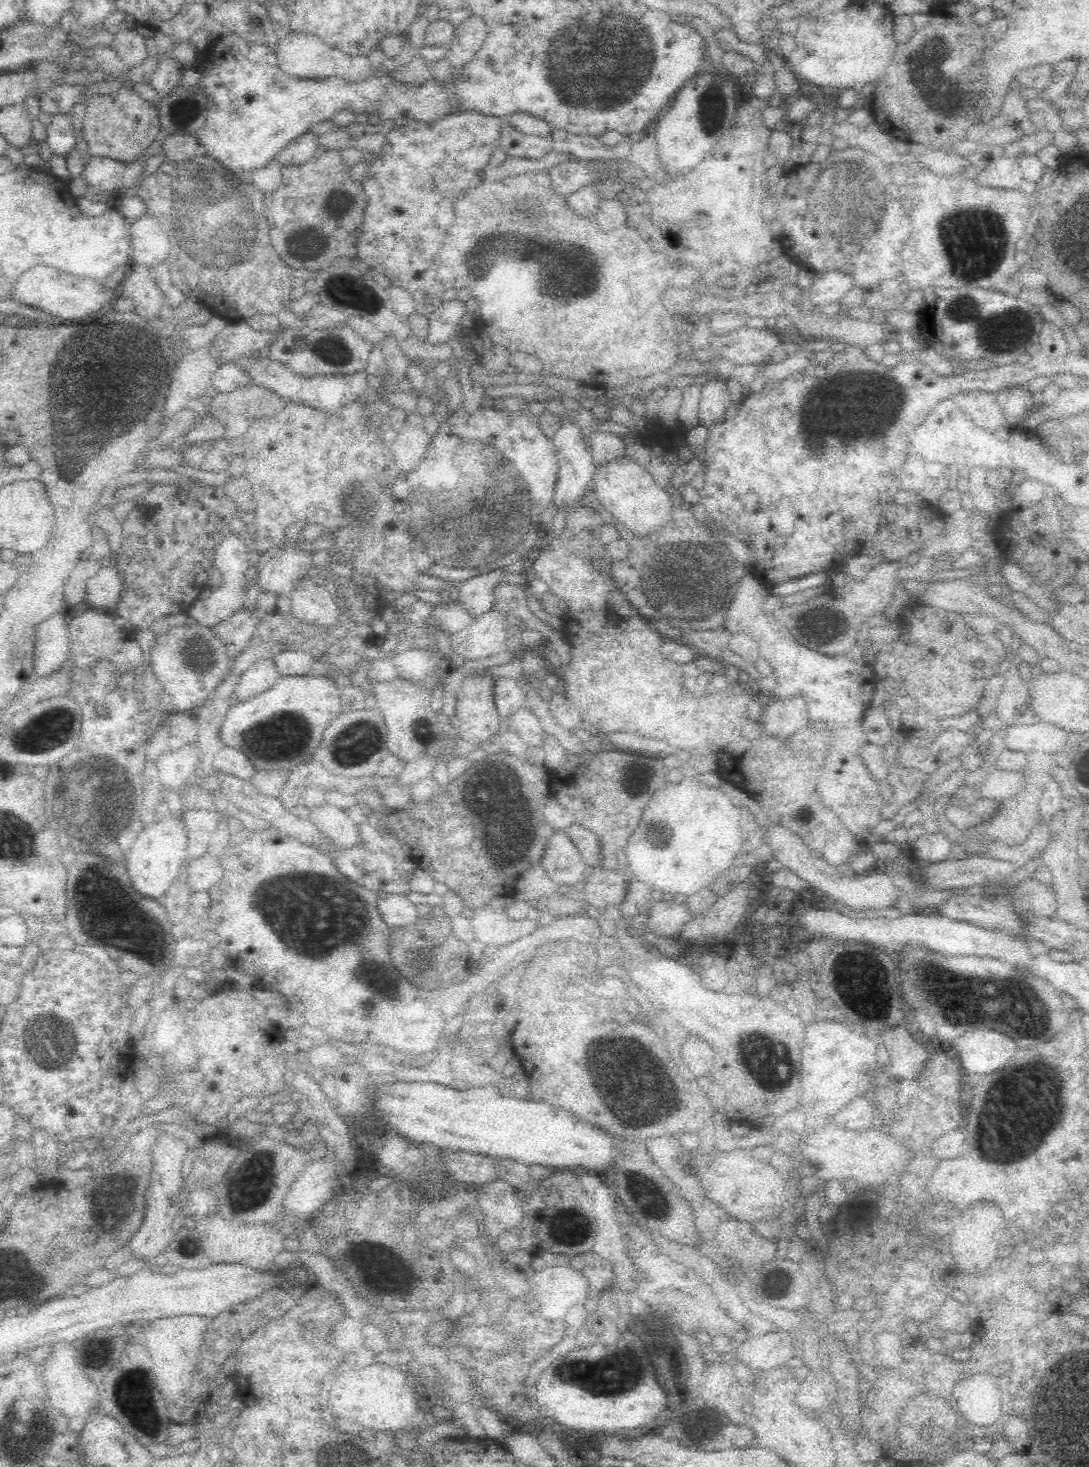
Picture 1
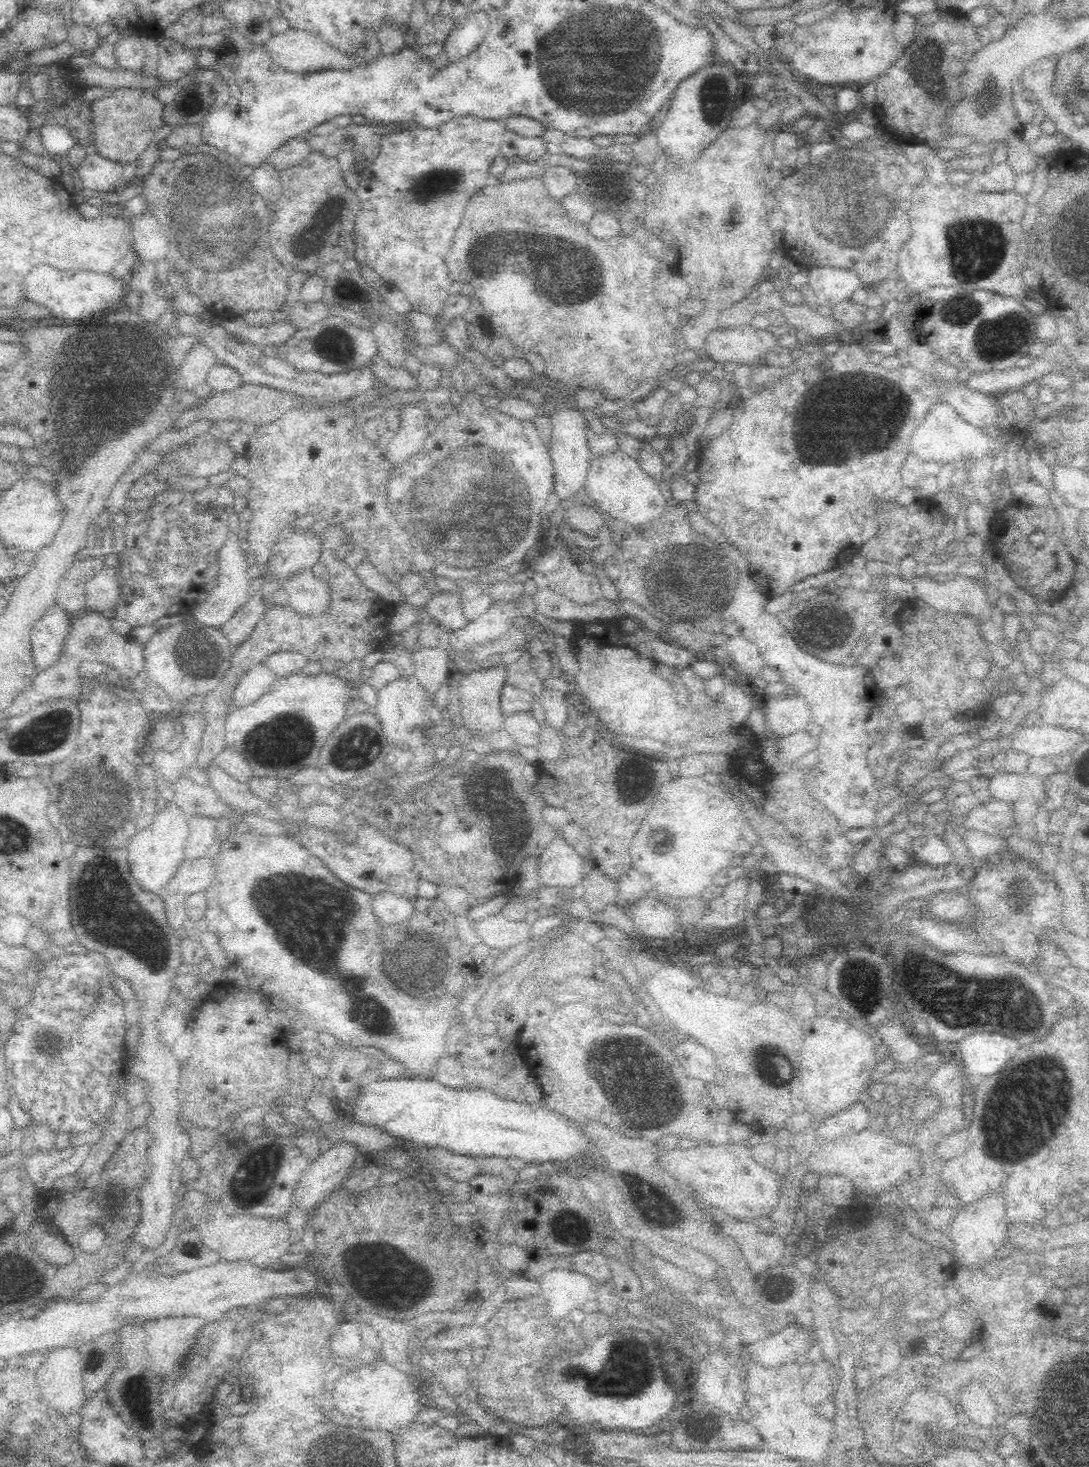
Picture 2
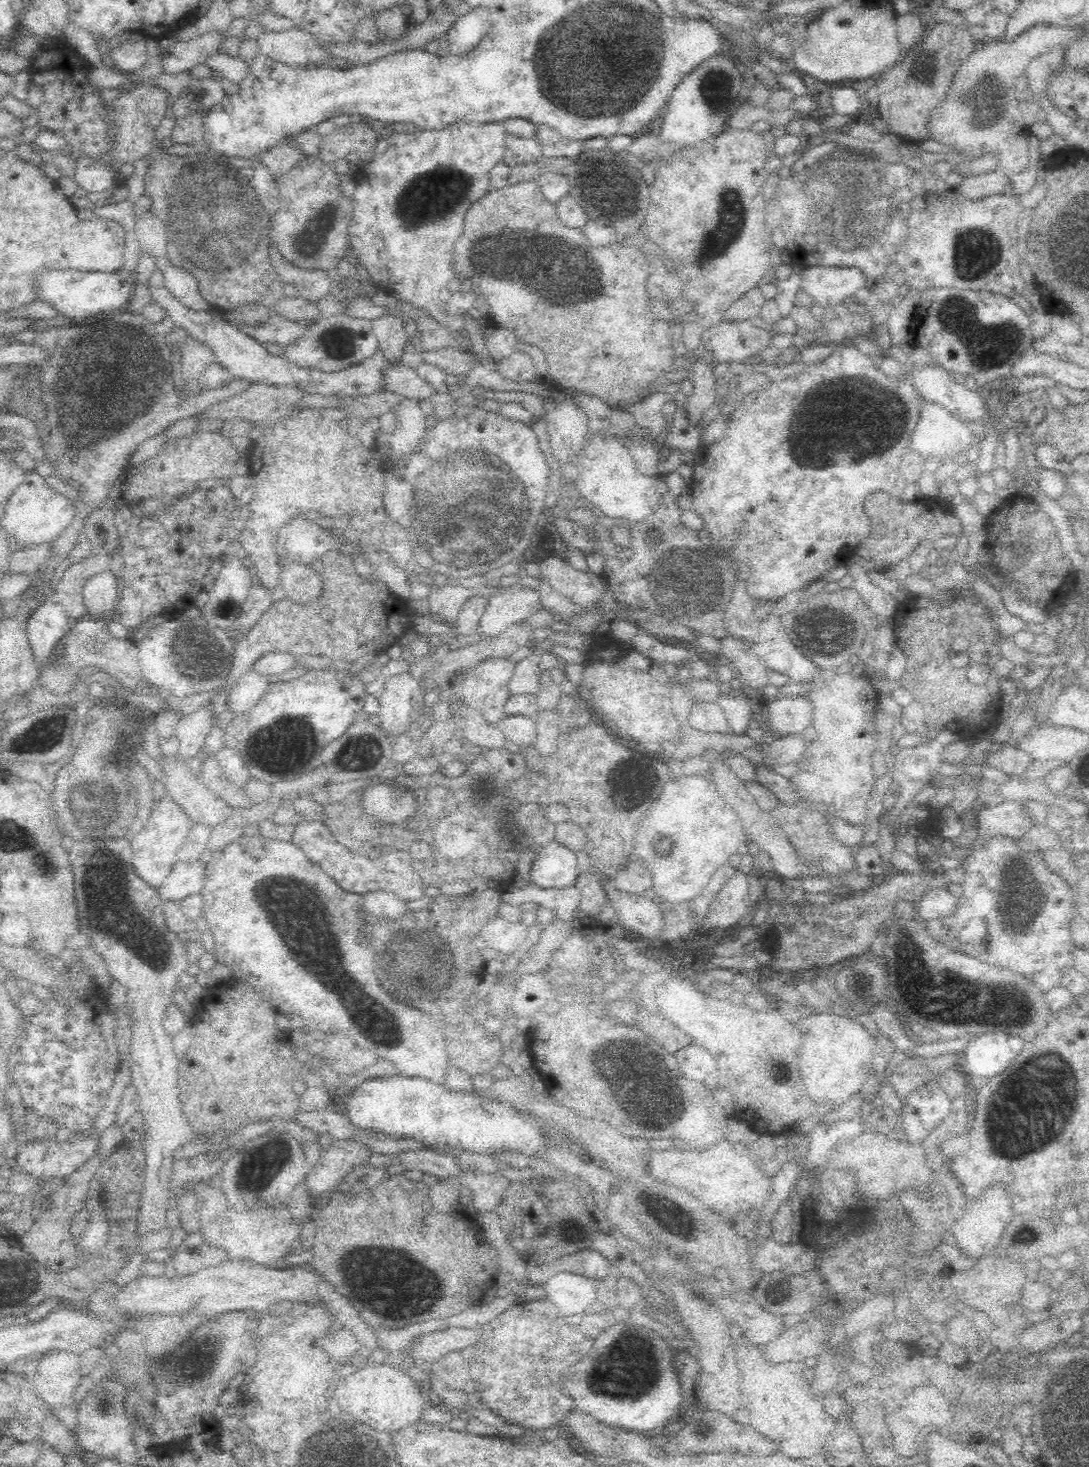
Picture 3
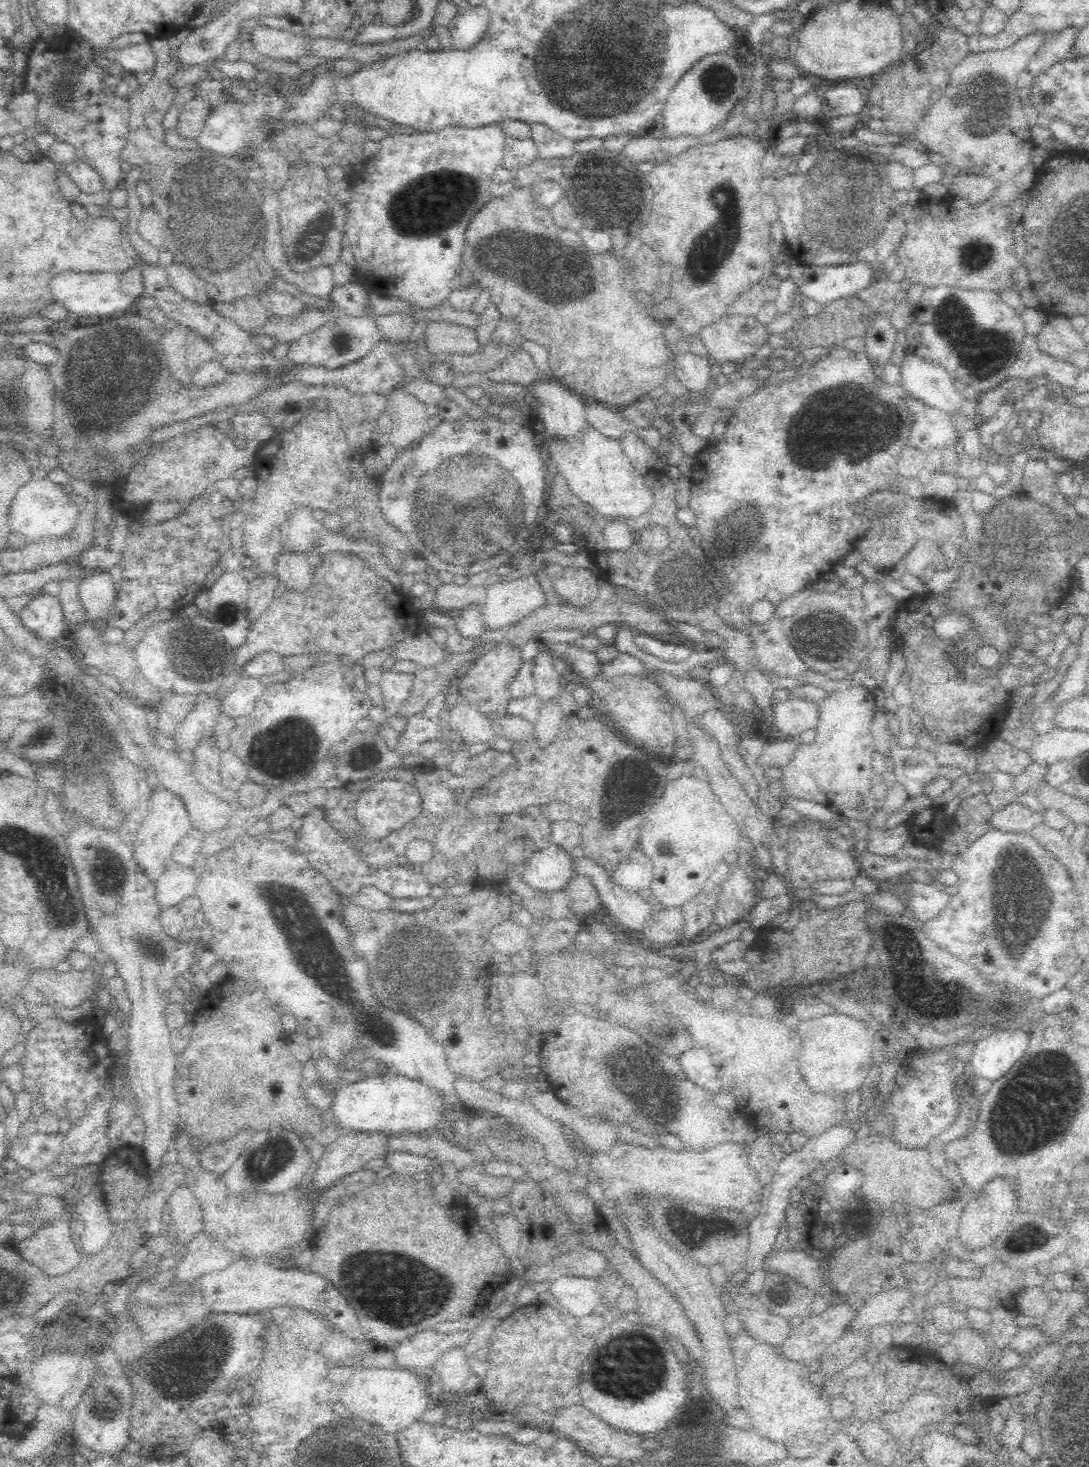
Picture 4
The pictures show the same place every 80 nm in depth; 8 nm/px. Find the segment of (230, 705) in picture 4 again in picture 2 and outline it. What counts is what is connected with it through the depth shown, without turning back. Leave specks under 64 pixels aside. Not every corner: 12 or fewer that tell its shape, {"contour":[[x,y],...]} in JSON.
{"contour":[[266,666],[236,686],[236,706],[254,704],[276,682]]}

